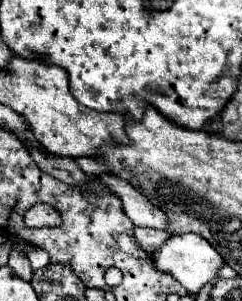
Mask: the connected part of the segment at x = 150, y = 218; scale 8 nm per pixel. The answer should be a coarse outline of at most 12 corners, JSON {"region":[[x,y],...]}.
{"region":[[111,174],[101,180],[123,202],[135,226],[165,230],[165,212],[129,182]]}

